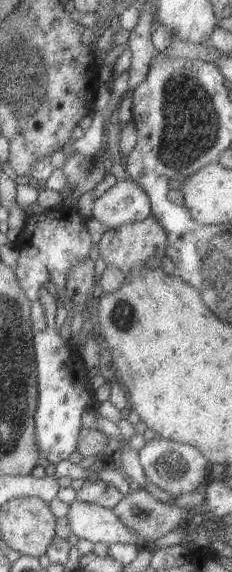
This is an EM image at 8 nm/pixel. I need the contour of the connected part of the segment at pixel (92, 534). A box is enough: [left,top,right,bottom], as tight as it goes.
[64,500,148,547]

